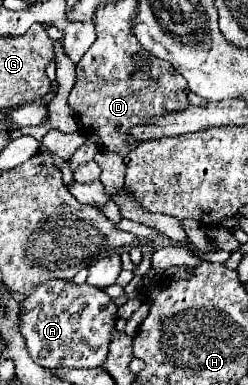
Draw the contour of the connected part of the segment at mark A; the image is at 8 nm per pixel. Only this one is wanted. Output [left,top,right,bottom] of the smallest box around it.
[19,279,117,369]

